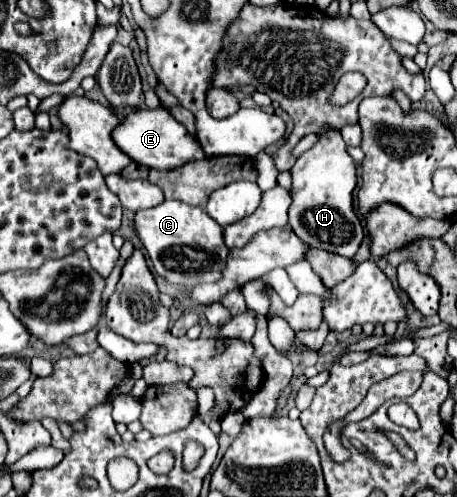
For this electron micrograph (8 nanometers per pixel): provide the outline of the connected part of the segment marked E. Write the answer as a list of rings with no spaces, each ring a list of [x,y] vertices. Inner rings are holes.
[[[141,107],[127,113],[125,119],[113,129],[113,141],[135,163],[153,169],[175,169],[179,165],[205,157],[199,143],[187,135],[185,127],[177,123],[165,107],[157,107],[157,109]]]

